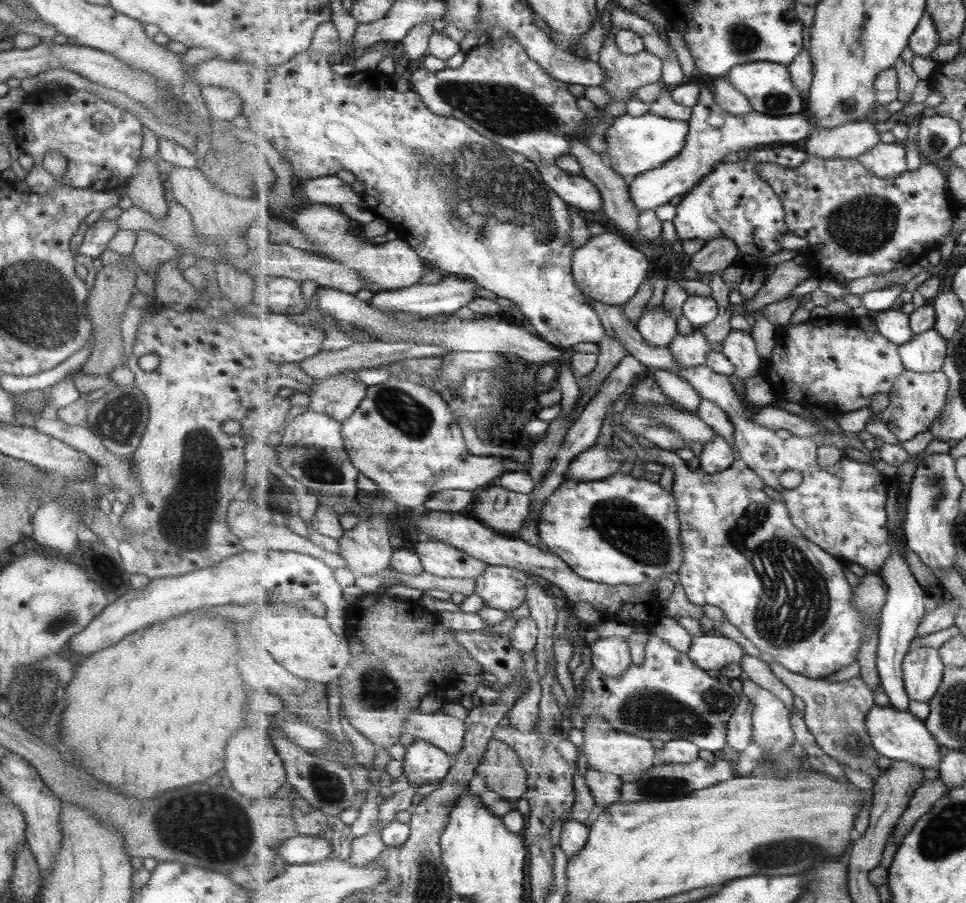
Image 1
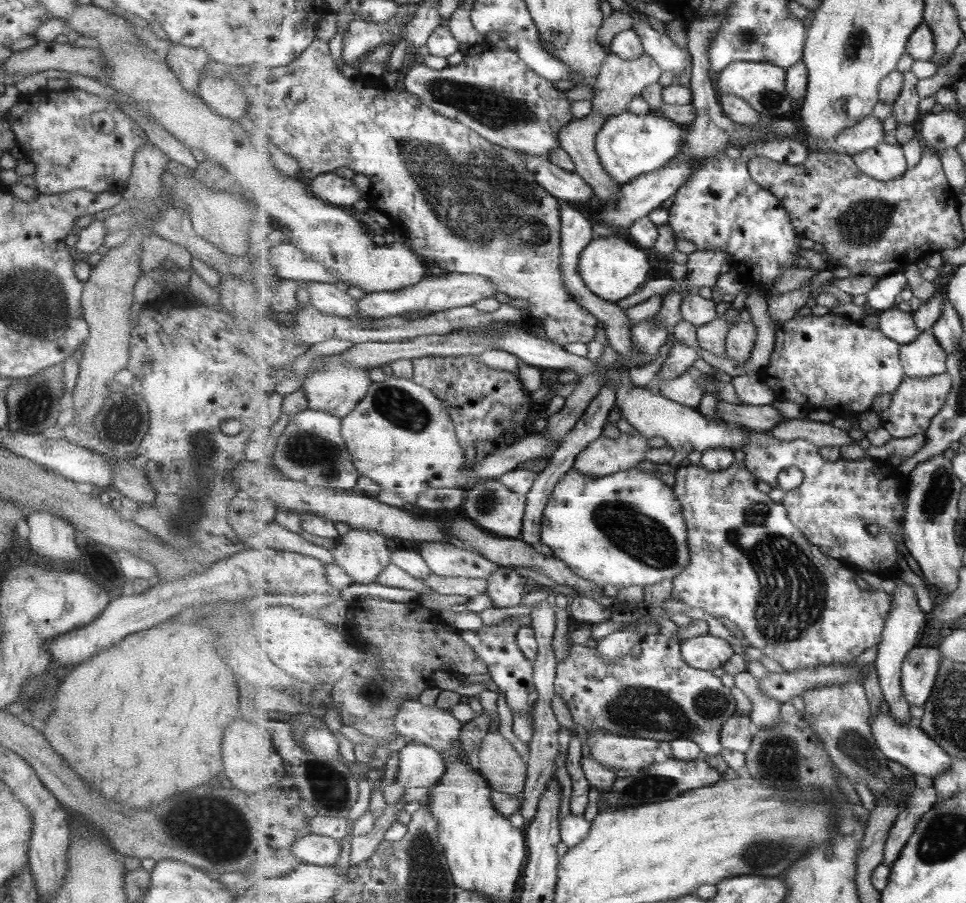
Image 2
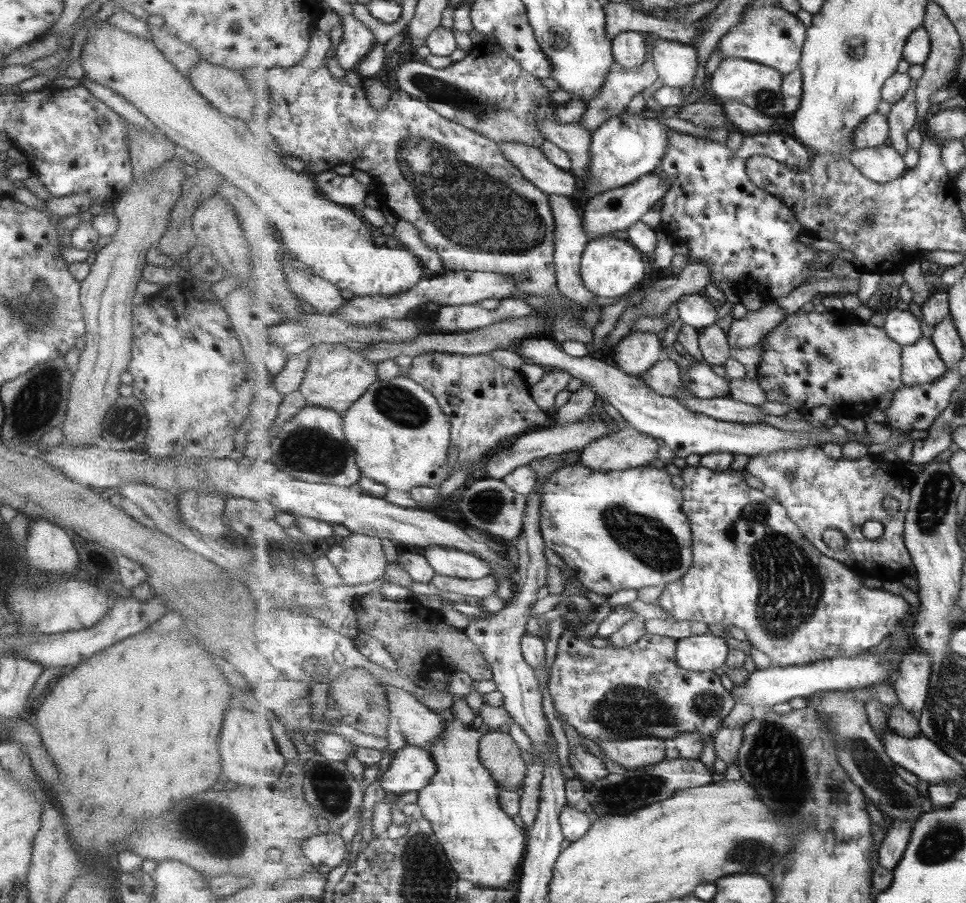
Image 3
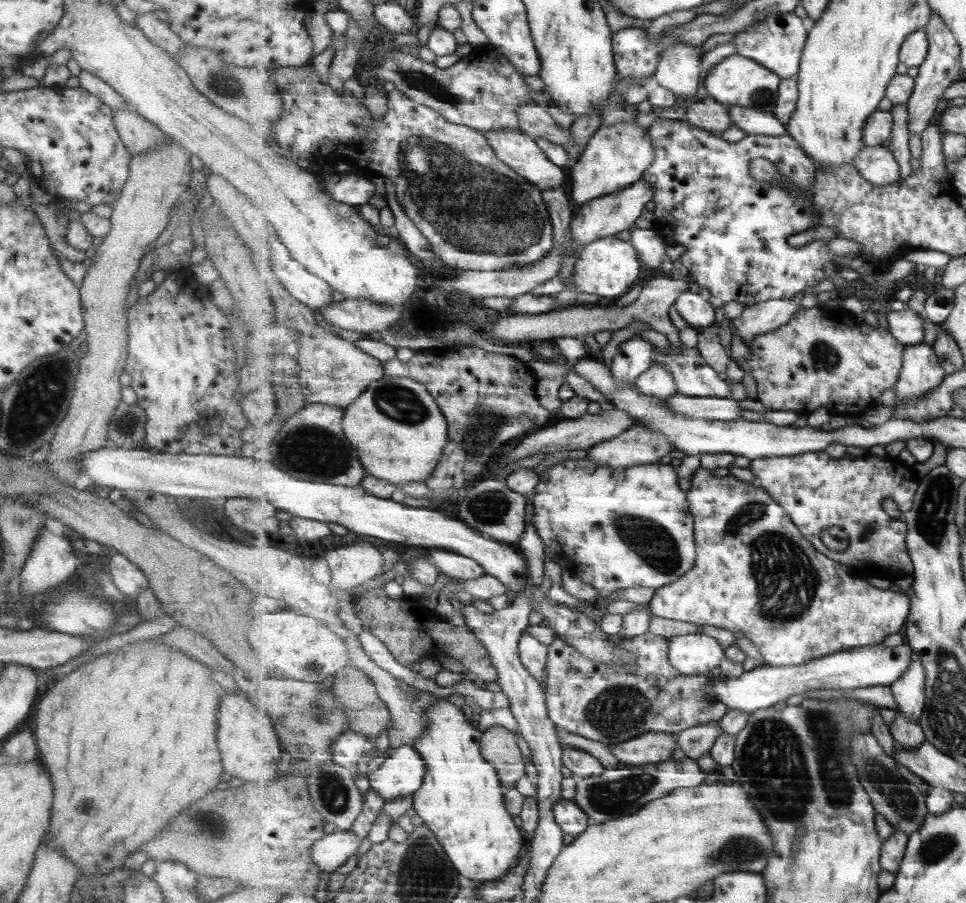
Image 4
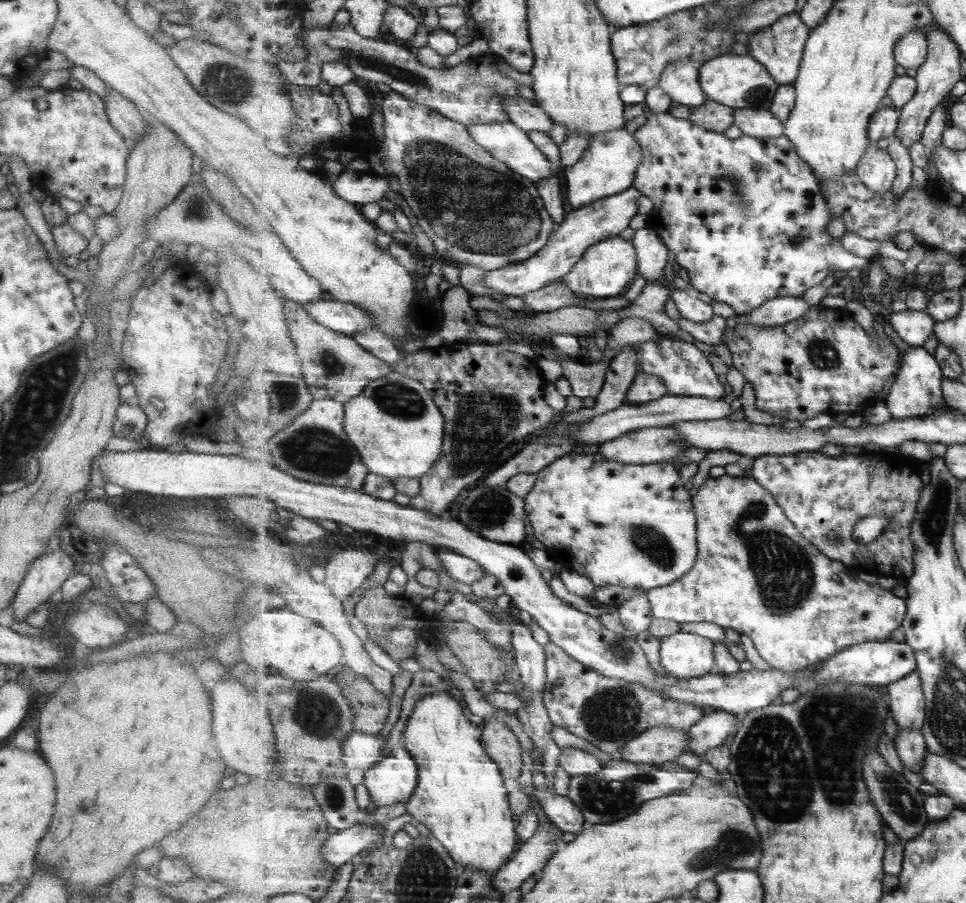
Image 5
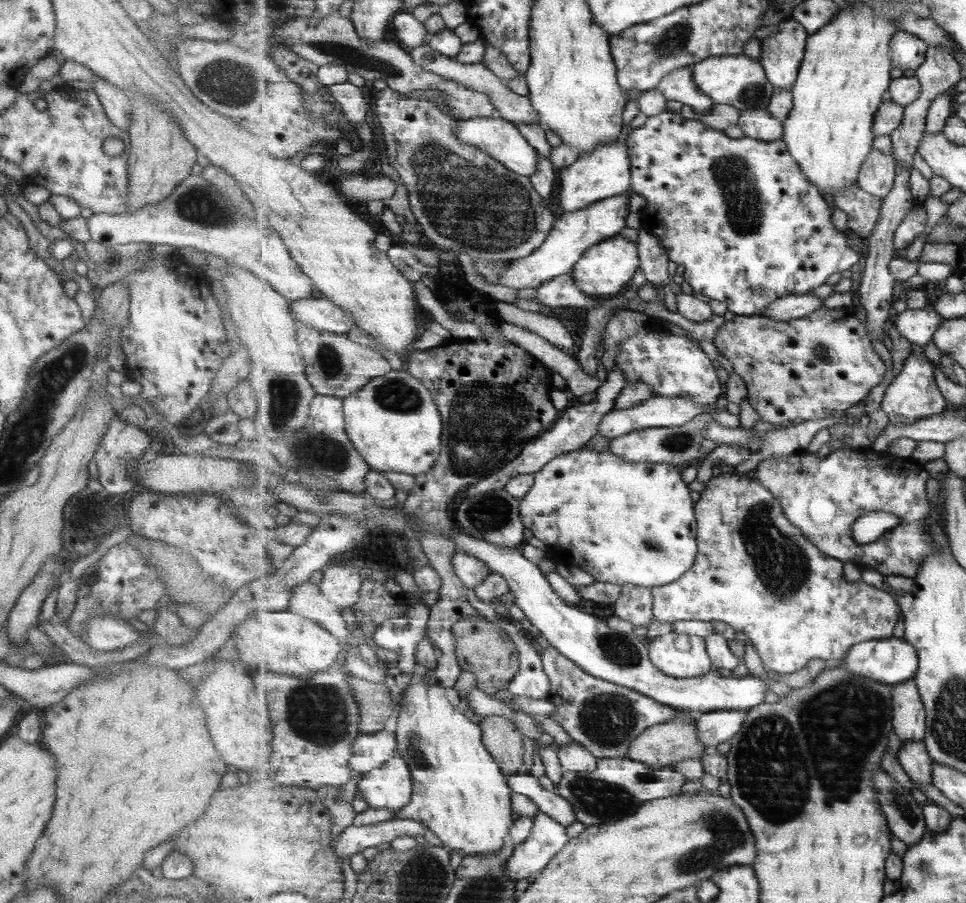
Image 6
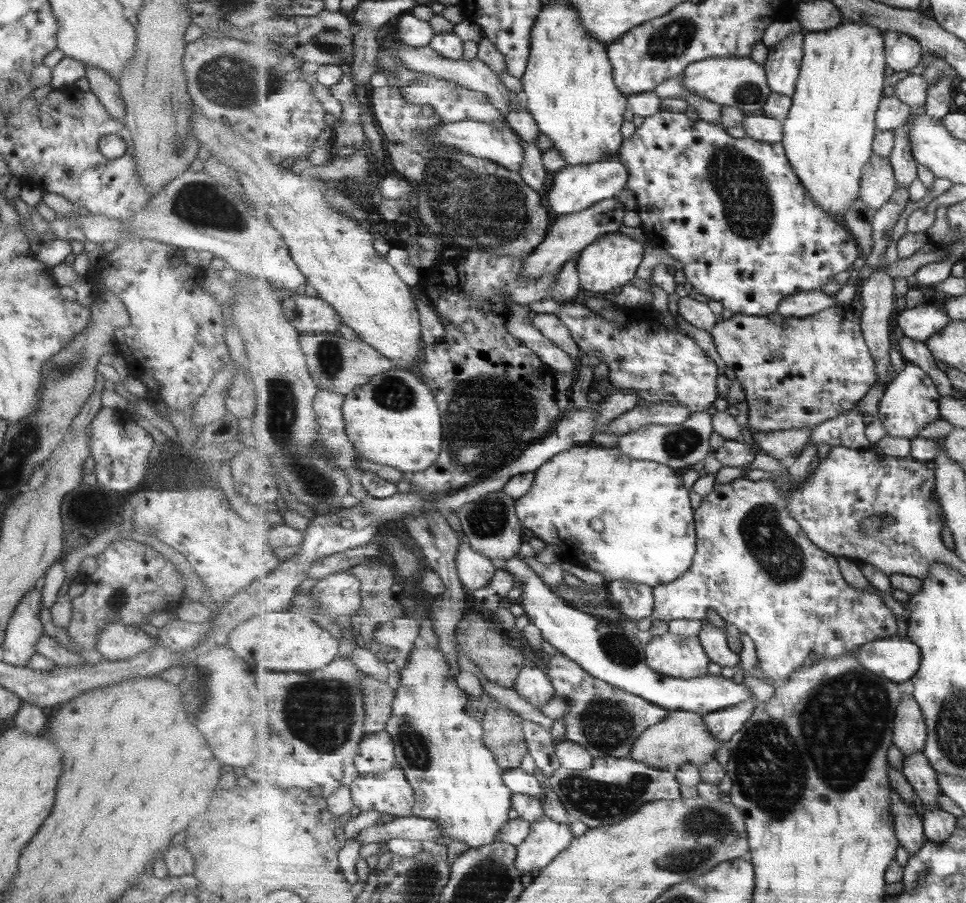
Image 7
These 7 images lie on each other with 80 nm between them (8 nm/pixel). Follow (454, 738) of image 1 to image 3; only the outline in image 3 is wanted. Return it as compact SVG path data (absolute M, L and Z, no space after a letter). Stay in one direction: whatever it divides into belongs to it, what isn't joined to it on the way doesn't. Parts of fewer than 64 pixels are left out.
M384 685L384 688L386 688L389 708L392 711L387 738L388 749L394 753L411 745L427 749L433 739L438 739L447 732L447 718L421 704L421 701L413 693L393 685Z

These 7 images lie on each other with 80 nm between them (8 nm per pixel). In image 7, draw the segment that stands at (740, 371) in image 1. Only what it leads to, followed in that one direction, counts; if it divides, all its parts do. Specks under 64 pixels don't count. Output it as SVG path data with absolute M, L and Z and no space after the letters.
M817 289L792 294L781 302L778 312L788 317L803 318L838 305L835 294L825 294Z

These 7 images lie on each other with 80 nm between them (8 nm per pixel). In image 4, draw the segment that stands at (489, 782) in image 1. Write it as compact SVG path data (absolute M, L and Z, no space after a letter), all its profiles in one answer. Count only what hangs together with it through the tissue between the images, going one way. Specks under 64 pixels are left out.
M493 726L493 728L489 728L487 732L484 732L482 753L490 763L495 765L505 788L511 784L515 786L517 780L521 780L527 774L525 772L525 758L523 758L523 753L520 749L518 736L507 730L507 728L503 728L503 726Z

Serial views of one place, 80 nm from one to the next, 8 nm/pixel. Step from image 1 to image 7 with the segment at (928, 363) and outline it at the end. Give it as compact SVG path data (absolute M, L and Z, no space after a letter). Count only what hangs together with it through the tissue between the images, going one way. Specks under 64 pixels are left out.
M906 361L905 368L895 375L885 388L879 401L877 417L882 422L887 434L895 438L919 438L922 430L941 417L940 391L925 369Z

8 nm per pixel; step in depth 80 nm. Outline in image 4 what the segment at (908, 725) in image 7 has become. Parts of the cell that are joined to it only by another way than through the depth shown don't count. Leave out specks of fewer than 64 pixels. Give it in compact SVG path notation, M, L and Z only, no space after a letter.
M915 657L909 670L890 688L898 713L909 721L920 723L926 705L926 674L921 660Z

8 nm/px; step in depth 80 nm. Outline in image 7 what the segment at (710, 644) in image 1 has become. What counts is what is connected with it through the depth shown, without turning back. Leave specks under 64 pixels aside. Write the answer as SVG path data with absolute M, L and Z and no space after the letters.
M667 633L663 636L646 638L646 654L649 668L671 678L701 678L709 674L709 659L699 636L682 637Z

